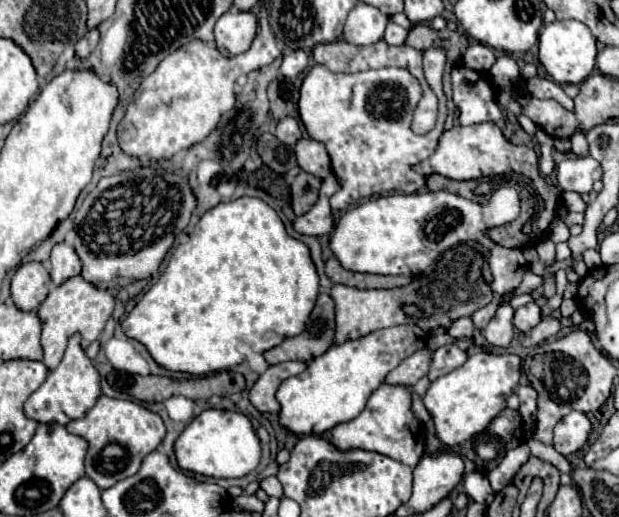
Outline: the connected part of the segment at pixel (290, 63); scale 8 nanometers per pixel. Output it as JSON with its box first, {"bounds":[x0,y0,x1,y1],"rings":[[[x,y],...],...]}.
{"bounds":[279,49,309,77],"rings":[[[301,49],[289,51],[289,53],[283,57],[283,63],[281,63],[279,71],[281,71],[283,77],[297,77],[299,73],[305,71],[307,63],[309,63],[309,57],[307,57],[305,51],[301,51]]]}

